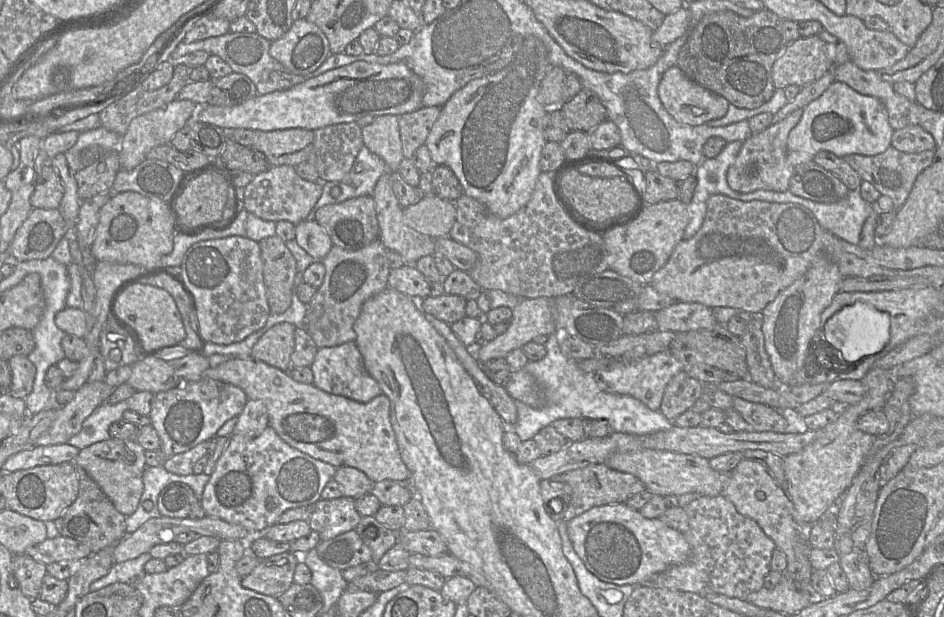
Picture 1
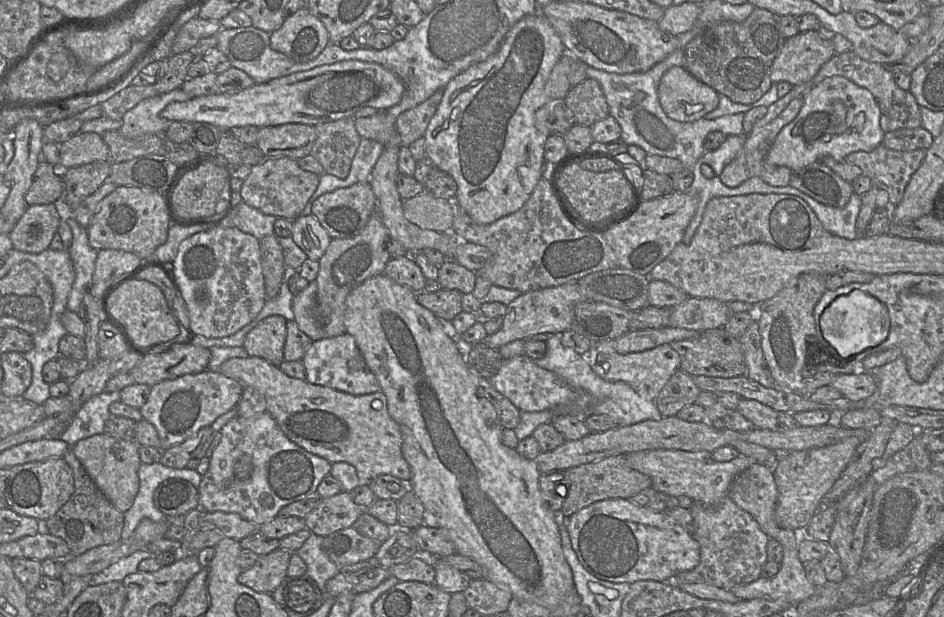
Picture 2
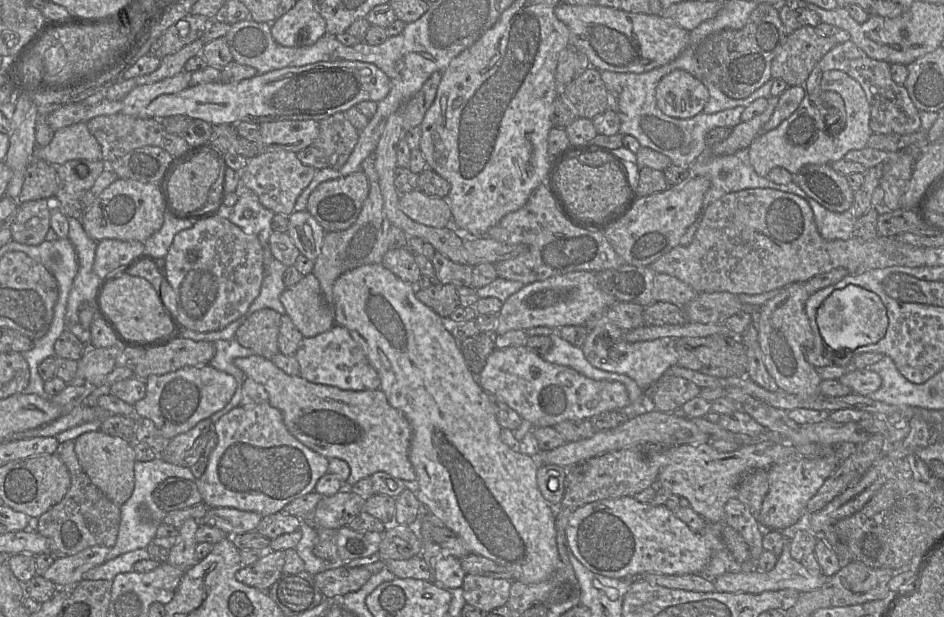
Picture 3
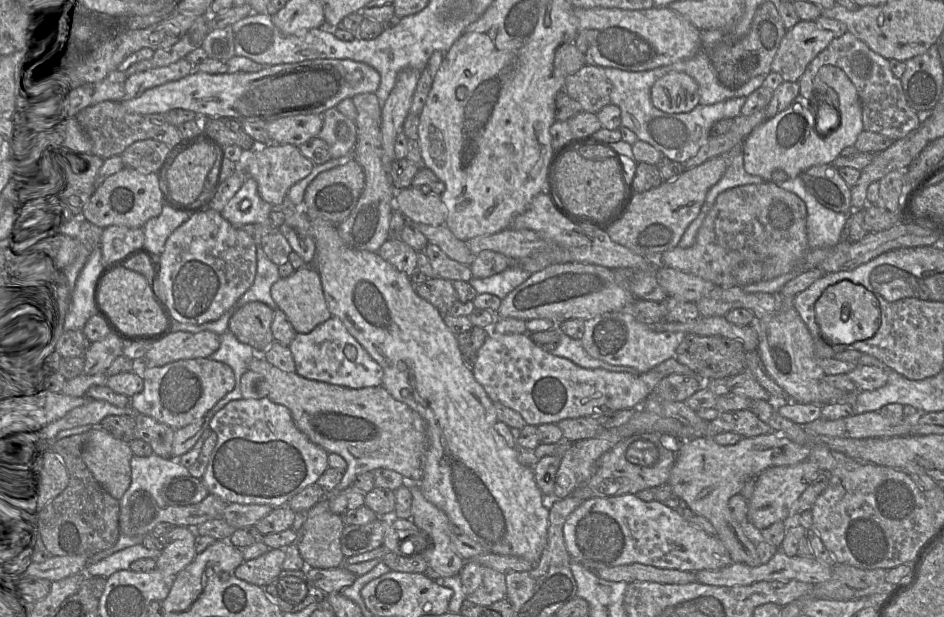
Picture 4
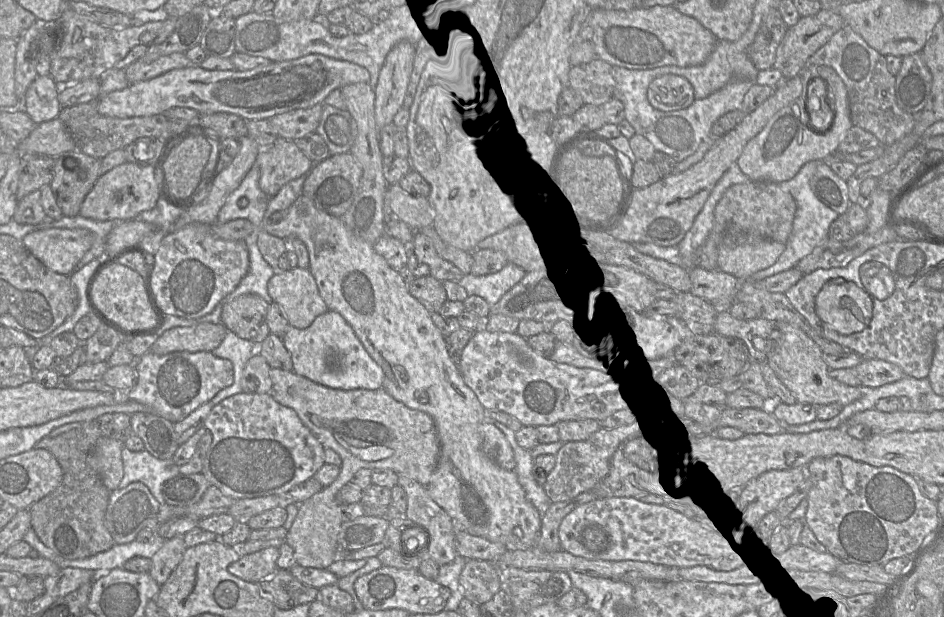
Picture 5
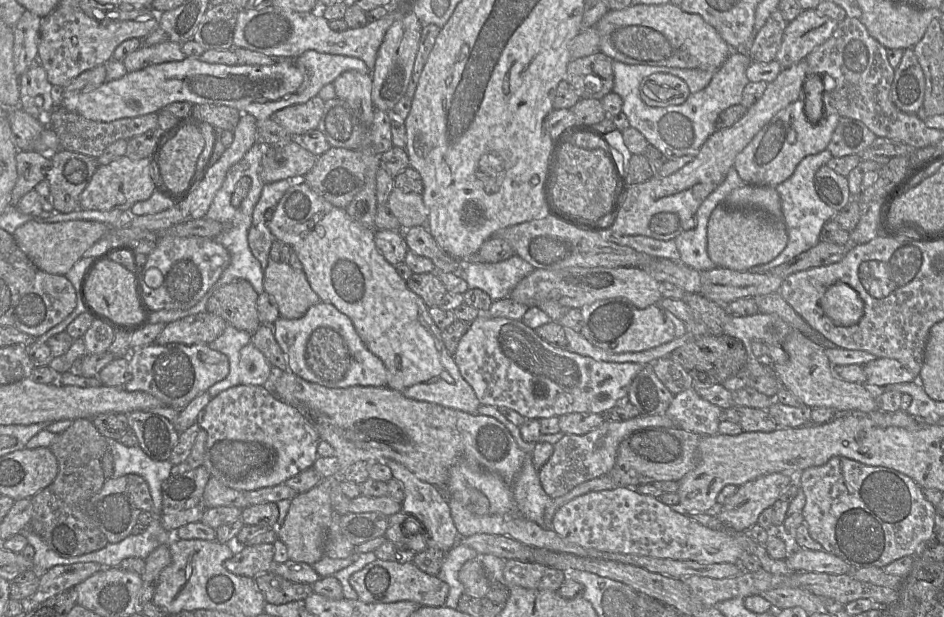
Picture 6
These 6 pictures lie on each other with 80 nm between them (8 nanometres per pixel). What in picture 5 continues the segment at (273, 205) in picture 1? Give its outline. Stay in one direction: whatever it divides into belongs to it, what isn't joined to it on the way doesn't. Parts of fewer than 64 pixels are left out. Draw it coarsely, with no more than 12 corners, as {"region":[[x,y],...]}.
{"region":[[278,139],[256,157],[268,198],[308,174],[314,162]]}

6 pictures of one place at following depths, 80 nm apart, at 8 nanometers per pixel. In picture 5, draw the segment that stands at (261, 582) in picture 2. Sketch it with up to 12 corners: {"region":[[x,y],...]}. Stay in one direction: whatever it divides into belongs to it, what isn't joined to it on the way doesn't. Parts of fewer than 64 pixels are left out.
{"region":[[278,547],[241,556],[228,571],[259,583],[278,569]]}

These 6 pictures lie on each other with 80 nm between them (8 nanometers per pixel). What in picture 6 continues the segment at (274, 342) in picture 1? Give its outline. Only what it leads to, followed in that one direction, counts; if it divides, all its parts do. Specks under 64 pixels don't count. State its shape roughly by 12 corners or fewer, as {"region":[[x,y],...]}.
{"region":[[246,280],[216,284],[206,311],[252,336],[258,294]]}

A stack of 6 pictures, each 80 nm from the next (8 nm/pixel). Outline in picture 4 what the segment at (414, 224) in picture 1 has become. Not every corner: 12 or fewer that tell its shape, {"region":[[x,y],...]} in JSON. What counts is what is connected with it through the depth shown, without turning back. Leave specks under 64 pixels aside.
{"region":[[395,192],[394,210],[409,224],[444,225],[440,196]]}

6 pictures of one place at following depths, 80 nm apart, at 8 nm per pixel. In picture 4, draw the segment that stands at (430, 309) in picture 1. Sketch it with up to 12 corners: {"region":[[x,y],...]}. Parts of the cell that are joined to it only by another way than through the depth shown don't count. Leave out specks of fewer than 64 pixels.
{"region":[[429,278],[415,293],[446,315],[458,300],[452,281]]}

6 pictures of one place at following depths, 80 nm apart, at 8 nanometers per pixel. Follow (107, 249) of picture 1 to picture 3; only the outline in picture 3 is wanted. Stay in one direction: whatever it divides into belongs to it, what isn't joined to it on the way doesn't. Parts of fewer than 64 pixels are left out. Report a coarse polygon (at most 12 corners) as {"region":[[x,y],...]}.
{"region":[[118,178],[80,220],[96,242],[161,229],[157,184]]}

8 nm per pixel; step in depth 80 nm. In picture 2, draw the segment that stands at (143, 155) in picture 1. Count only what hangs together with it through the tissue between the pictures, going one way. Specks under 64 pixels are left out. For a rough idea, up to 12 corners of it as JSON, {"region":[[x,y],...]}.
{"region":[[178,88],[145,99],[124,115],[128,139],[166,133],[172,102],[194,96]]}

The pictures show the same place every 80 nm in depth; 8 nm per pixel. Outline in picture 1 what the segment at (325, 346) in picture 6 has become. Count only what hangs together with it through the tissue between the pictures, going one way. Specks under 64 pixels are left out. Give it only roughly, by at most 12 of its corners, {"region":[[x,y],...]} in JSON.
{"region":[[354,341],[318,348],[313,385],[360,403],[382,394]]}

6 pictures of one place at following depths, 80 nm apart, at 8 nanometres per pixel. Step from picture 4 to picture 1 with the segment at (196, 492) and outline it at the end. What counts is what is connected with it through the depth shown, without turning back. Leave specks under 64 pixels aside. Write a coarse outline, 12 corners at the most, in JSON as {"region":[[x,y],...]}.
{"region":[[173,482],[160,492],[164,517],[188,518],[197,497]]}

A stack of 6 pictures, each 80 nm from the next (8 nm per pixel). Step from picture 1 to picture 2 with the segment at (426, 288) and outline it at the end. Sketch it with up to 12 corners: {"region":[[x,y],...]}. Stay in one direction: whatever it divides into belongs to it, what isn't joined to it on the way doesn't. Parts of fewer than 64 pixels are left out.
{"region":[[410,254],[390,258],[383,273],[423,293],[426,278]]}

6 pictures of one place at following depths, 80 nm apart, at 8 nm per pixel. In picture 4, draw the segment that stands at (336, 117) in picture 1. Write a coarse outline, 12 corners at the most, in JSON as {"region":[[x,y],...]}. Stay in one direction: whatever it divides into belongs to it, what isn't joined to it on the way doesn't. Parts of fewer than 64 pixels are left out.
{"region":[[350,59],[188,76],[120,103],[270,122],[376,93]]}

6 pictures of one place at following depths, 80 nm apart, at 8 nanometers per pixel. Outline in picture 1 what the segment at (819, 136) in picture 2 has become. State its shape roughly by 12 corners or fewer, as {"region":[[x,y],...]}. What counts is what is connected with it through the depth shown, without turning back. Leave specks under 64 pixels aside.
{"region":[[836,80],[787,139],[795,167],[820,151],[874,156],[891,146],[879,99]]}

